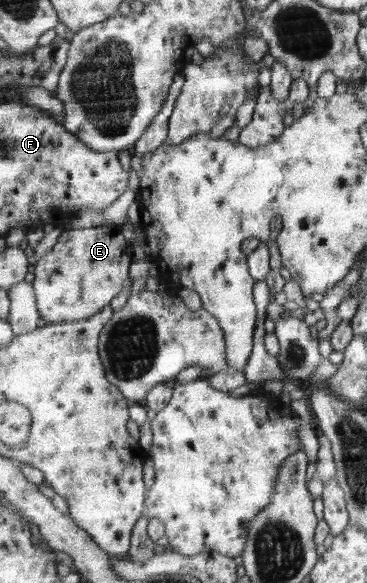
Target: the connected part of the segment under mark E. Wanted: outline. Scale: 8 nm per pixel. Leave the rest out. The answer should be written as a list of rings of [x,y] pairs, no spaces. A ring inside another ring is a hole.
[[[108,225],[91,227],[88,229],[64,229],[54,245],[52,251],[44,257],[34,258],[36,266],[32,285],[38,297],[38,311],[42,319],[50,324],[64,321],[85,320],[96,313],[100,313],[106,306],[111,305],[112,300],[122,292],[125,282],[128,280],[130,265],[132,265],[132,247],[126,237],[122,235],[120,225]]]

